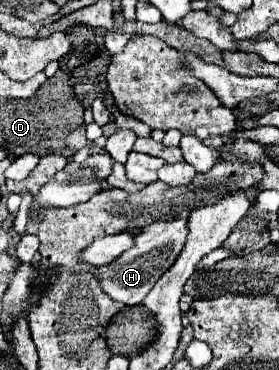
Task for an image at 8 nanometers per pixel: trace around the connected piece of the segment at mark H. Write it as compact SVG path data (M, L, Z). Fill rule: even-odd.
M172 220L172 222L154 222L154 224L146 226L136 236L134 246L130 250L126 250L120 258L116 258L116 262L110 262L108 266L92 268L92 274L98 278L100 288L104 292L108 292L108 296L112 300L118 300L126 306L142 304L146 294L156 284L156 280L164 274L164 270L168 270L174 264L176 256L184 248L184 242L188 236L186 224L188 224L186 220Z

